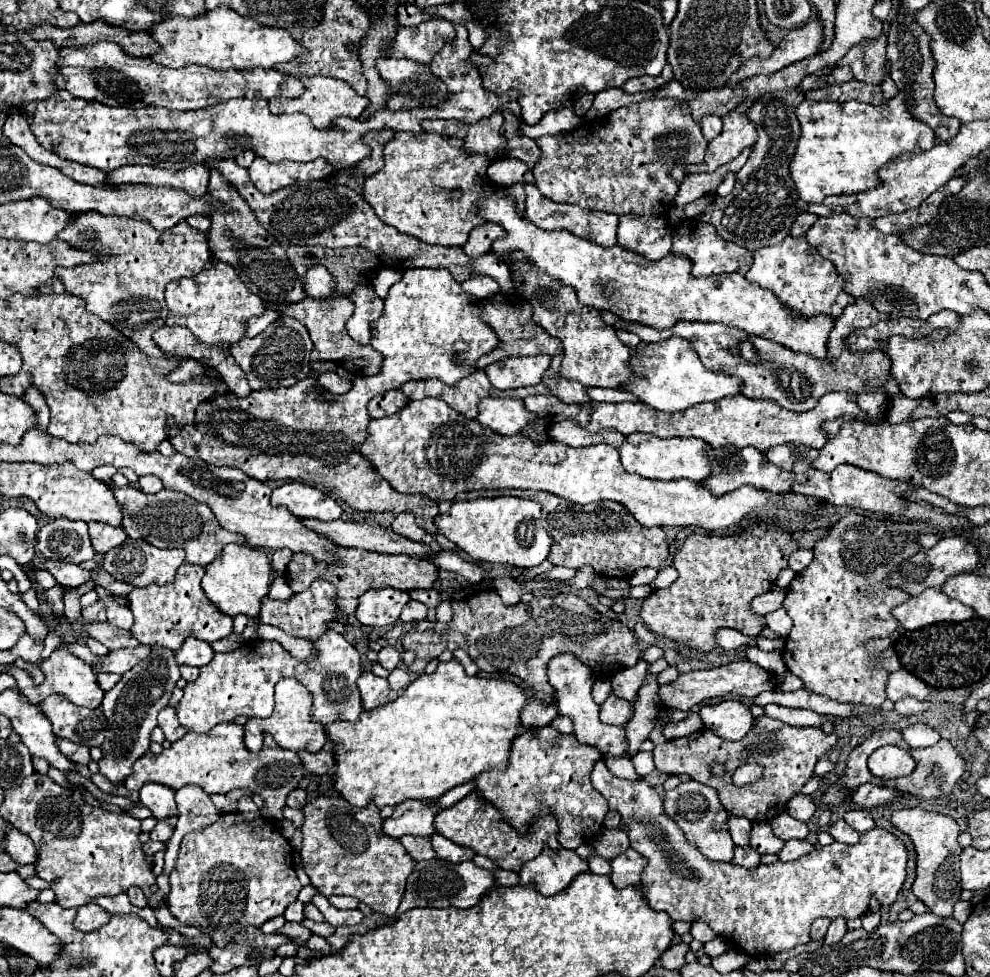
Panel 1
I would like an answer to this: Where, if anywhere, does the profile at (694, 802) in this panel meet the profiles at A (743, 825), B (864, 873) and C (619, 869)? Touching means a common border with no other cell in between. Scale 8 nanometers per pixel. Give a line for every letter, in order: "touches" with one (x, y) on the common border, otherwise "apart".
A: touches (729, 831)
B: touches (688, 839)
C: apart

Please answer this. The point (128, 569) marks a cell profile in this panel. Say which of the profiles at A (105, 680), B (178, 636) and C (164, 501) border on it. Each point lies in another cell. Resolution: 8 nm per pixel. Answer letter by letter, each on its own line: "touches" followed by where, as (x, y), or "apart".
A: apart
B: touches (161, 585)
C: touches (159, 547)

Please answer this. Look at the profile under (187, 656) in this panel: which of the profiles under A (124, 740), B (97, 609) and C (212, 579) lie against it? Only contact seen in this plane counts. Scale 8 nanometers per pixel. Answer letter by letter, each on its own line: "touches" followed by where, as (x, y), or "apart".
A: touches (175, 659)
B: apart
C: apart

